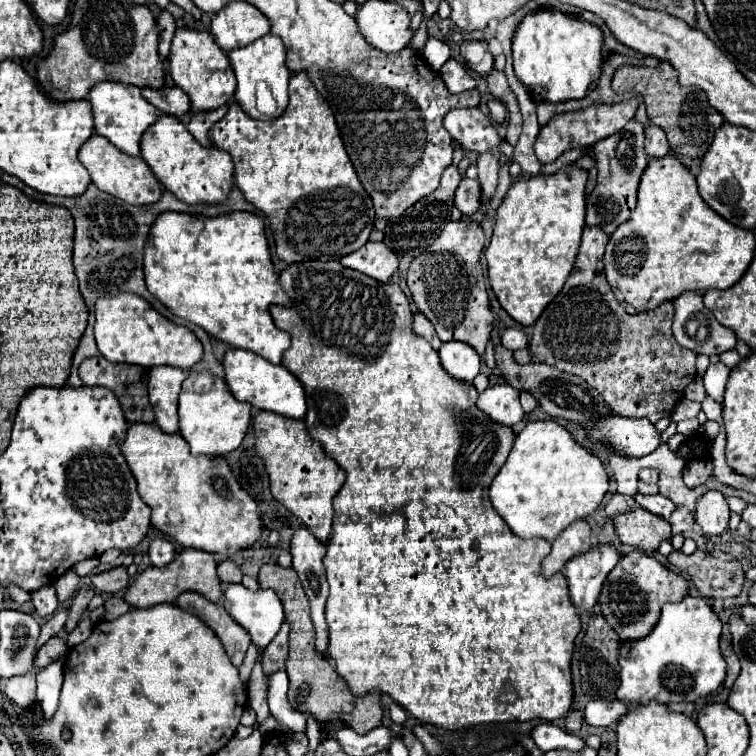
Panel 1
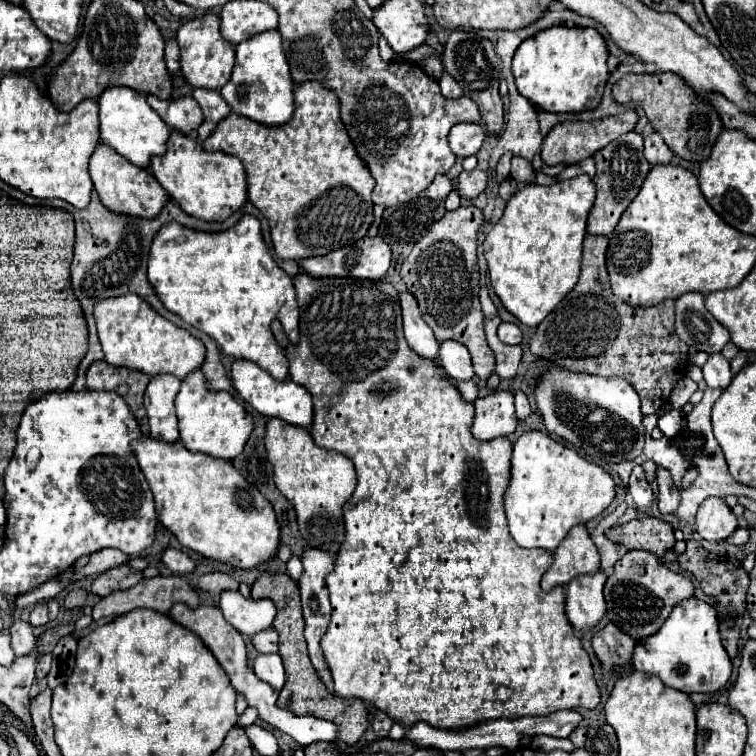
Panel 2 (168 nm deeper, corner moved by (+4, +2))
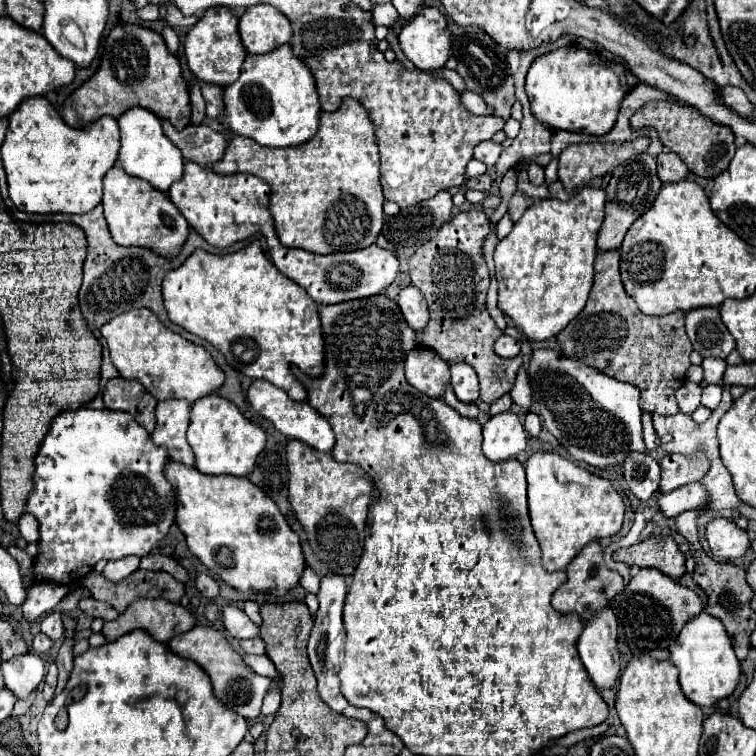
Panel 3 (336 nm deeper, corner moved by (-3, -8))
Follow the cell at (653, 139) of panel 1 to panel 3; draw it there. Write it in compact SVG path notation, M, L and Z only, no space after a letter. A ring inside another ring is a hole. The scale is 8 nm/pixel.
M661 152L657 156L657 174L663 182L679 182L687 176L687 166L675 152Z

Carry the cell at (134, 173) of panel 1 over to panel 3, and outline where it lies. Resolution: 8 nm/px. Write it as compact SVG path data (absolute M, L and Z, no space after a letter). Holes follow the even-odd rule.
M113 166L103 180L103 208L113 240L121 246L145 246L161 256L175 256L187 240L189 224L169 196L149 182L129 176L121 166Z

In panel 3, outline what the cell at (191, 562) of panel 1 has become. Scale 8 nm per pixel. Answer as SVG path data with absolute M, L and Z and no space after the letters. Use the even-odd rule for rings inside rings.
M135 600L115 620L105 622L103 634L107 640L133 632L137 628L147 630L159 642L169 642L175 634L187 632L195 626L195 616L181 604L169 600Z

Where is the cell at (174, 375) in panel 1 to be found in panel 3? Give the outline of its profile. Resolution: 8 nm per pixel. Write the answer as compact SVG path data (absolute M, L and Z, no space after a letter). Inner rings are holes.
M161 400L157 402L157 426L151 434L157 446L167 448L169 458L193 466L193 452L187 444L185 432L189 424L191 404L187 400Z

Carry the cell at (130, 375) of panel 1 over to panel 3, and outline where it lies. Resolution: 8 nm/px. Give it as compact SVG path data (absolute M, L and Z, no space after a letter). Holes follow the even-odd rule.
M111 378L103 390L103 404L111 410L129 412L147 432L155 428L155 404L157 400L137 380Z

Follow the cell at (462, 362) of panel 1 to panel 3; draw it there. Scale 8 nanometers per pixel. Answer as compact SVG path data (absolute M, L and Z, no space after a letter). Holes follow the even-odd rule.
M465 362L451 364L449 370L451 370L451 386L455 396L461 402L475 402L479 398L479 382L475 370Z

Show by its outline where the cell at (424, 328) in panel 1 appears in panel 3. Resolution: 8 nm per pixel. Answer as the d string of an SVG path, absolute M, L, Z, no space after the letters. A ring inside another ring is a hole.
M407 286L399 292L399 296L395 298L407 324L415 330L415 332L423 332L425 324L429 322L429 312L427 312L427 302L423 298L423 294L415 288L415 286Z

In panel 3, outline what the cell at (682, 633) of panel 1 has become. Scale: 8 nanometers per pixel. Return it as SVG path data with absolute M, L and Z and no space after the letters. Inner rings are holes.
M707 612L693 616L693 620L685 624L677 640L673 640L669 646L669 662L673 662L679 670L679 684L683 694L697 706L713 706L717 700L733 694L741 674L739 660L723 624Z

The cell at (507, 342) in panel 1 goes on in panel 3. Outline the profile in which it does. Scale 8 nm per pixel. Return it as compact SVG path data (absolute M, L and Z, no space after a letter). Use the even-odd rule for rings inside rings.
M501 334L501 338L495 342L495 352L497 352L501 358L515 358L515 356L519 356L519 352L521 352L519 340L513 338L513 336Z

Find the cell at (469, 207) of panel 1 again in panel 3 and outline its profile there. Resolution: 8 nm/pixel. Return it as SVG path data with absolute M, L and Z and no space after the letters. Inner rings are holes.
M483 174L483 176L467 180L467 188L471 188L471 190L481 190L481 192L489 194L491 186L493 186L493 178L489 174Z

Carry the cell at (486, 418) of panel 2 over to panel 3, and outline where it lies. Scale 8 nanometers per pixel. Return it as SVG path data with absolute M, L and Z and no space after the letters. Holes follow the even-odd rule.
M513 412L495 414L483 426L483 454L493 462L515 458L521 450L525 450L525 444L527 434L519 416Z

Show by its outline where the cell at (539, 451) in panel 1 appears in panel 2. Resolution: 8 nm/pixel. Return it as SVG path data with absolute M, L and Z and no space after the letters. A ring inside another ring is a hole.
M526 432L514 444L512 480L506 490L506 518L510 534L522 548L556 550L572 526L586 524L614 500L616 484L600 466L584 460L542 432Z

